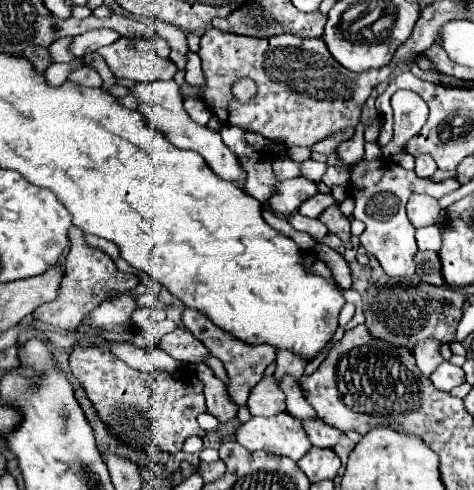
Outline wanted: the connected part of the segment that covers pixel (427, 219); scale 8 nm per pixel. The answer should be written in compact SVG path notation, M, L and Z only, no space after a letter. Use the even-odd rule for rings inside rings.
M425 194L411 196L409 202L407 202L407 216L409 216L409 220L415 228L435 224L439 210L441 208L439 208L437 200L431 198L431 196L425 196Z

